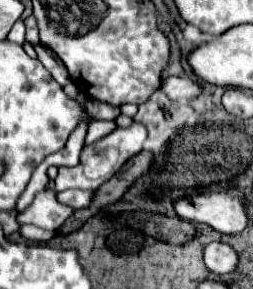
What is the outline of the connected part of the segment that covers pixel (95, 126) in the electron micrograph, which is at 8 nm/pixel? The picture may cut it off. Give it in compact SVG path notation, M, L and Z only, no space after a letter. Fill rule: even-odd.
M93 119L93 123L89 123L89 133L87 133L87 141L85 143L99 141L101 137L109 135L115 127L117 127L115 121L99 121L99 119Z

